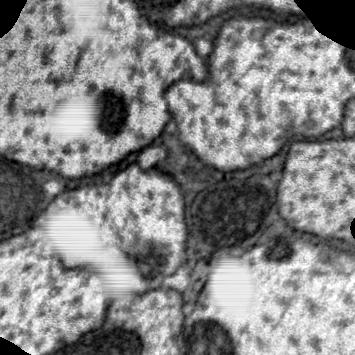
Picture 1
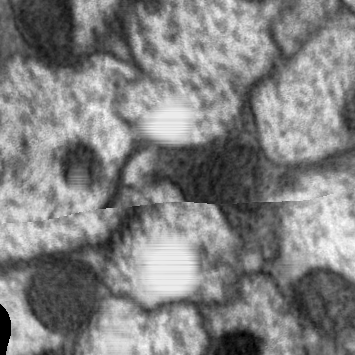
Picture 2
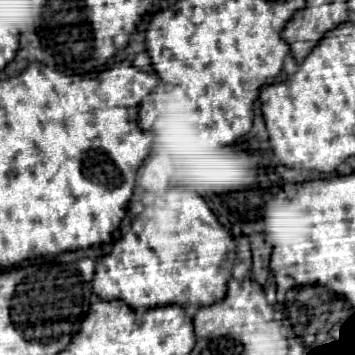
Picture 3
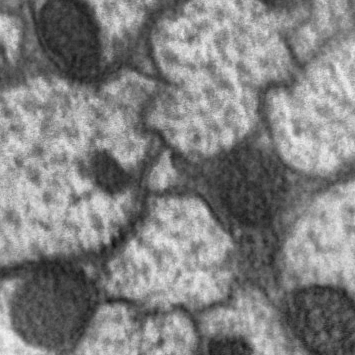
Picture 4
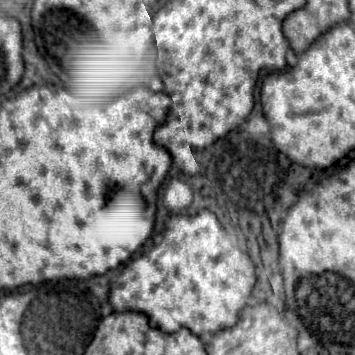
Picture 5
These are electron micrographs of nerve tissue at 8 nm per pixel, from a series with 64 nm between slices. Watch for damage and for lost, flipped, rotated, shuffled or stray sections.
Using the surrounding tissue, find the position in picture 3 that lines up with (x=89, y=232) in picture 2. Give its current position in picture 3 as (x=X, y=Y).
(x=80, y=232)

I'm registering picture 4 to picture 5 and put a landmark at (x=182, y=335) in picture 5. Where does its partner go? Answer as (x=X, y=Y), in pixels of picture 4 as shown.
(x=178, y=317)

